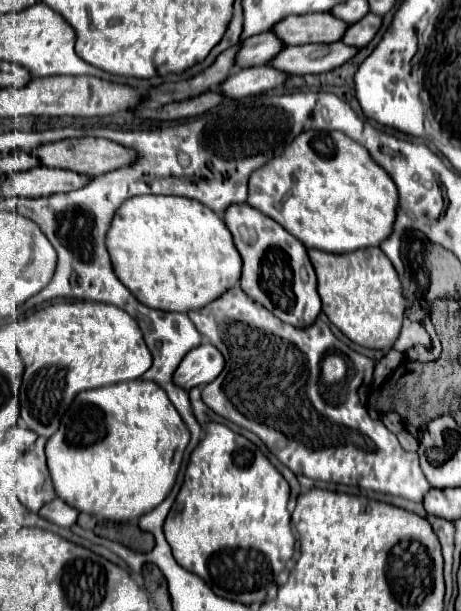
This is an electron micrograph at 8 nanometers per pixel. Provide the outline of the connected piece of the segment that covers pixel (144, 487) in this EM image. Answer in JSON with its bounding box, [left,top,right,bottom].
[45,380,189,520]

